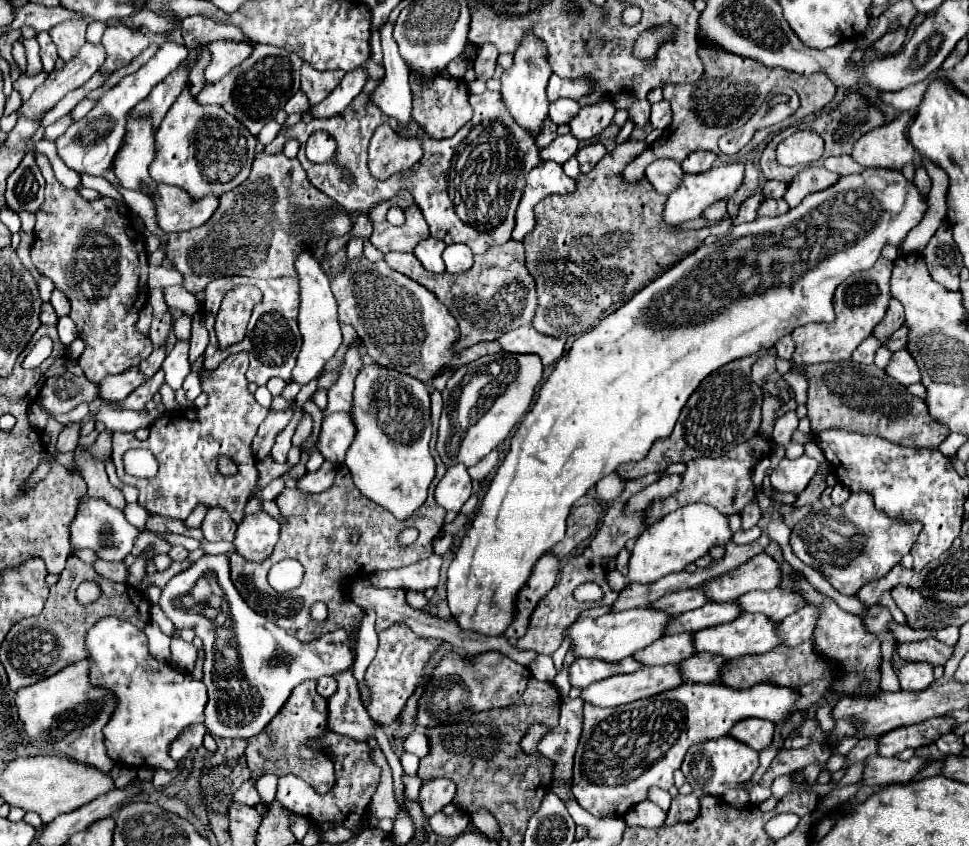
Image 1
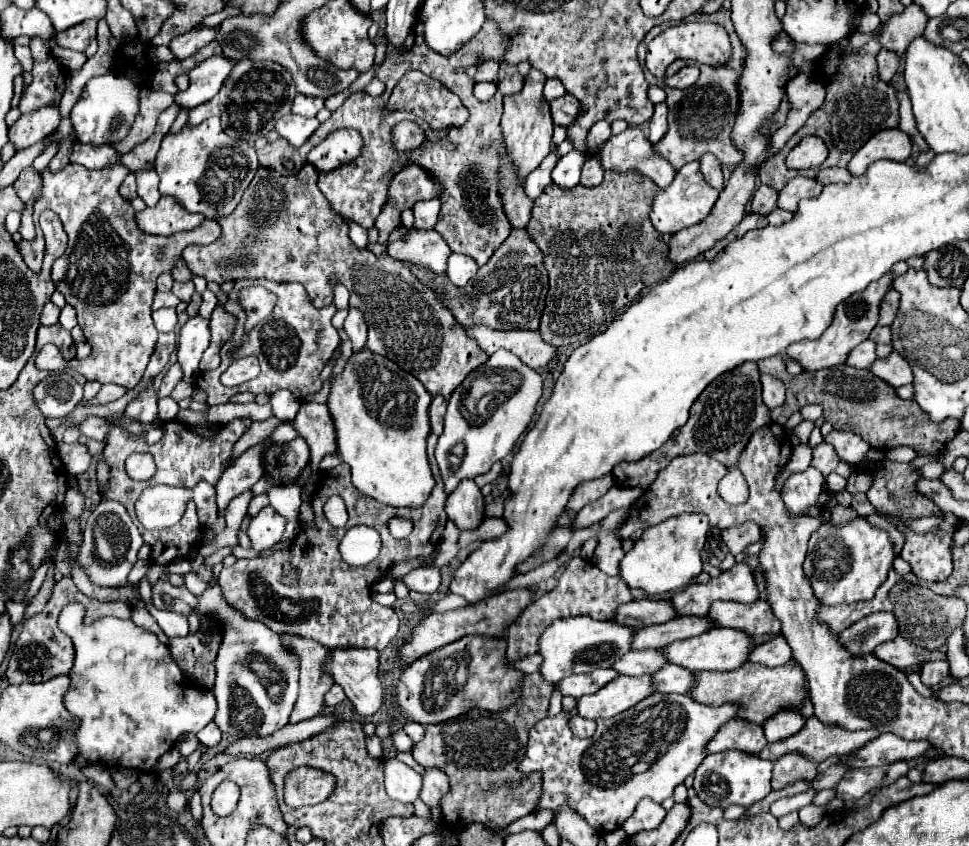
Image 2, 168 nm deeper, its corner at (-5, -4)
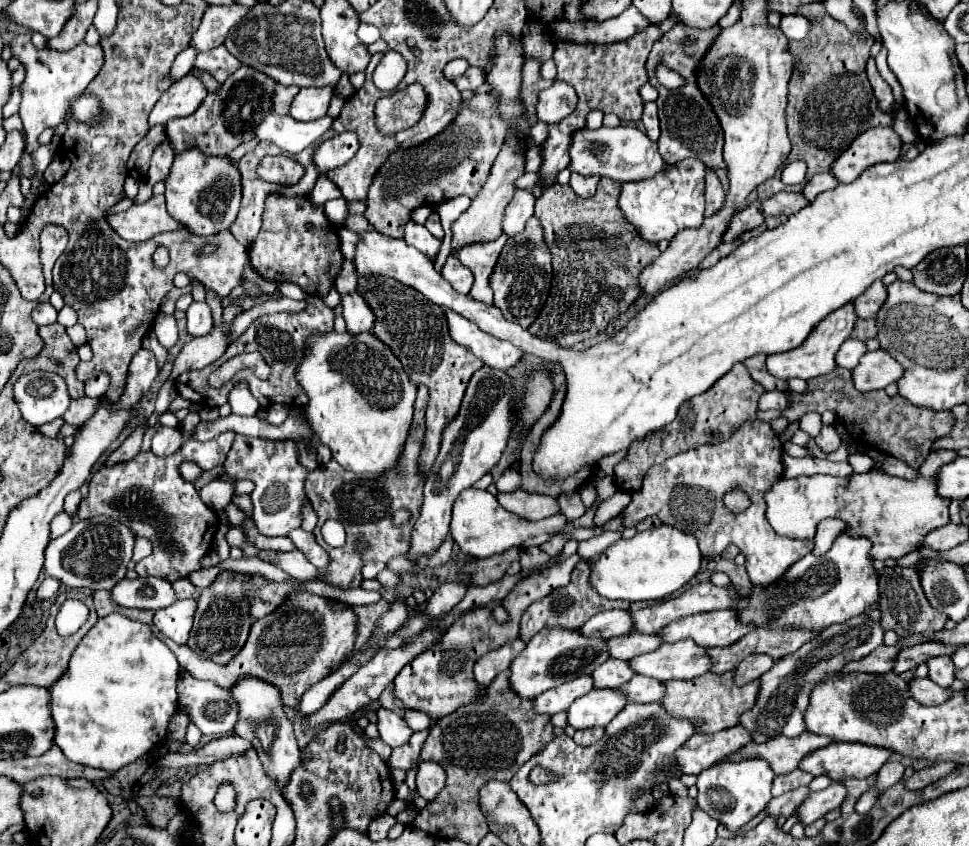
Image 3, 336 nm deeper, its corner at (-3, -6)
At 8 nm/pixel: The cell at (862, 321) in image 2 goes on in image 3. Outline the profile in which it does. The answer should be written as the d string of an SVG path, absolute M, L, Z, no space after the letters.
M846 304L846 306L838 308L838 310L834 310L832 314L828 314L828 318L824 318L824 322L816 324L816 330L812 330L812 334L808 334L808 338L798 348L782 352L782 354L770 354L768 360L766 360L768 374L772 374L772 376L776 376L780 380L788 380L788 378L810 380L810 378L828 374L836 366L834 356L836 356L840 344L850 338L850 332L854 328L856 318L858 316L856 316L852 304Z

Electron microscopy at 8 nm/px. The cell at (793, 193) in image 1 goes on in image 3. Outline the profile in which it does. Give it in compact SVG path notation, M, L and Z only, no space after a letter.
M778 192L776 196L768 198L762 202L762 210L764 216L776 216L776 214L786 214L792 216L798 210L802 210L808 204L808 200L802 194L794 194L794 192Z

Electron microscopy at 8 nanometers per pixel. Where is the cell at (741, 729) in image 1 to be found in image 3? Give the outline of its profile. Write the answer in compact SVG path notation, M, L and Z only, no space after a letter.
M732 726L716 734L694 734L680 750L676 750L676 760L684 774L698 776L704 768L710 768L748 742L750 734L742 726Z

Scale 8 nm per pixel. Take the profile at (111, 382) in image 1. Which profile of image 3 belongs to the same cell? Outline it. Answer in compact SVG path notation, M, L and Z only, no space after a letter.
M88 396L78 398L78 400L72 400L70 406L68 406L68 410L62 414L62 420L66 424L80 426L80 424L84 424L92 416L92 412L96 410L96 406L98 406L98 400L88 398Z

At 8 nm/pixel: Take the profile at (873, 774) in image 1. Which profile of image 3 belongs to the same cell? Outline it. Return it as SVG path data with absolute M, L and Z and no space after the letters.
M832 782L826 790L822 792L808 792L808 798L802 802L802 806L796 808L798 822L802 826L812 824L814 820L822 818L826 812L838 808L846 796L846 788L840 782Z

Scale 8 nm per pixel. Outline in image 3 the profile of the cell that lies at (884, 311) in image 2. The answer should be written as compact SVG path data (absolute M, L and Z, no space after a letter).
M876 280L864 294L860 294L860 298L856 298L854 310L858 314L858 318L876 318L880 306L886 300L886 286L882 284L882 280Z

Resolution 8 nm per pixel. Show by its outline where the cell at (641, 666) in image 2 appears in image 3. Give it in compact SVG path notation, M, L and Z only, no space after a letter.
M610 658L608 662L600 664L590 676L594 680L594 688L620 688L634 676L634 672L628 662Z

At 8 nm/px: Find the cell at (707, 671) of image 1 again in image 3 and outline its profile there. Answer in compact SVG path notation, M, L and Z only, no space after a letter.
M634 676L624 686L620 686L620 690L624 692L626 700L634 704L658 702L664 696L664 684L646 676Z

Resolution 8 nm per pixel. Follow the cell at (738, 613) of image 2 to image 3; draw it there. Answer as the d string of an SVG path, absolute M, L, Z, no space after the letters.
M718 610L670 622L670 626L660 630L658 636L662 638L662 642L668 644L692 638L698 646L710 648L710 646L730 646L732 642L740 640L744 634L752 630L754 626L740 624L732 610Z

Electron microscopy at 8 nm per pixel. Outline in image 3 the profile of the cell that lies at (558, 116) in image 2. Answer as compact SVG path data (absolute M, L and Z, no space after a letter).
M554 80L554 84L546 90L542 90L538 94L538 102L536 102L536 116L542 122L560 122L562 118L566 118L568 114L574 112L578 102L578 96L574 92L574 88L568 82L558 82Z

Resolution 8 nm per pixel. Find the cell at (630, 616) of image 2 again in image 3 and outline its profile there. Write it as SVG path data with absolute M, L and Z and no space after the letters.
M606 610L606 612L592 616L578 630L584 636L608 640L608 638L614 638L614 636L630 634L632 632L632 618L630 618L630 612L626 612L626 610Z

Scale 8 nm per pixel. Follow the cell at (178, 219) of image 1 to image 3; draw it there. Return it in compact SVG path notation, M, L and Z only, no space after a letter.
M152 196L144 204L130 206L126 212L108 216L106 222L128 242L144 242L160 232L182 230L184 226L176 222L164 204L164 196Z

